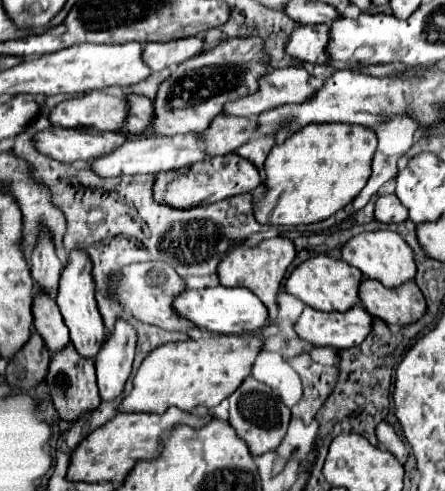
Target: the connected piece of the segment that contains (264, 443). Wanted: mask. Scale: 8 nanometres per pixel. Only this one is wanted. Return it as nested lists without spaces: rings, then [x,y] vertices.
[[[246,377],[246,381],[242,381],[242,385],[228,397],[228,401],[230,401],[228,423],[236,429],[238,437],[248,443],[252,455],[274,451],[280,445],[290,423],[290,409],[272,393],[268,385],[262,385],[254,377]]]

